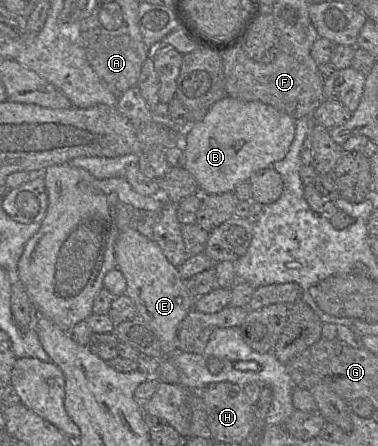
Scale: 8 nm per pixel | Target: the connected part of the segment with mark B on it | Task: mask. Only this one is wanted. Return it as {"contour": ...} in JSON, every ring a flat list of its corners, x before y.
{"contour":[[226,96,215,103,201,121,186,129,182,141,184,168,196,180,200,195,233,192,254,173,282,160,294,137,295,120,286,113,261,102]]}

